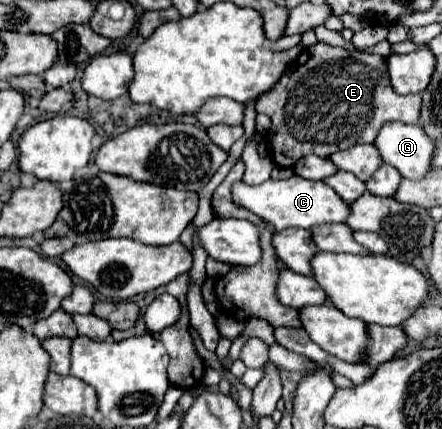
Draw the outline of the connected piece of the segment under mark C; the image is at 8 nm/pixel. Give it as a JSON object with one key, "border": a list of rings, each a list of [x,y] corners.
{"border":[[[290,176],[286,180],[266,180],[258,186],[250,186],[242,180],[238,180],[232,186],[232,202],[240,208],[248,208],[268,224],[274,224],[274,228],[280,232],[284,228],[312,228],[316,224],[332,224],[332,222],[344,222],[350,206],[336,196],[336,192],[324,184],[324,182],[312,182],[298,176]]]}

